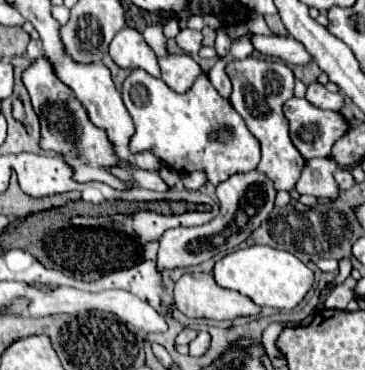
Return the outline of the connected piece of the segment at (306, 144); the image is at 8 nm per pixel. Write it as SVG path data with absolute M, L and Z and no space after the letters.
M291 97L289 101L285 101L283 105L283 115L289 121L289 135L293 145L297 147L297 151L305 157L305 159L313 159L313 157L327 157L331 153L333 143L343 137L349 129L349 121L339 113L339 111L323 111L315 105L311 105L307 99L299 99L299 97Z

